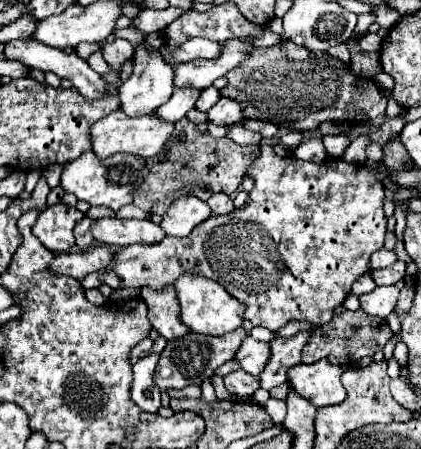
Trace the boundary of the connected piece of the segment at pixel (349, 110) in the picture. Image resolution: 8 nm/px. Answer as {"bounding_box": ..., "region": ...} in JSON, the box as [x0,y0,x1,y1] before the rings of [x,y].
{"bounding_box":[221,39,387,131],"region":[[[283,39],[281,43],[275,43],[273,47],[265,49],[253,49],[251,57],[241,63],[237,69],[227,73],[227,87],[221,89],[223,97],[237,99],[243,105],[245,117],[251,119],[261,119],[261,121],[271,121],[281,129],[289,131],[315,131],[319,129],[319,111],[333,109],[335,115],[351,117],[355,121],[371,121],[371,119],[383,119],[387,117],[385,107],[387,99],[381,93],[379,85],[373,79],[363,79],[357,77],[349,65],[345,65],[341,59],[329,55],[329,53],[313,53],[305,47],[297,47],[295,43],[289,43],[289,39]]]}

